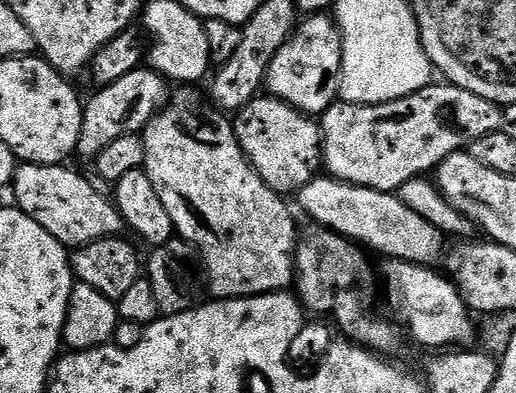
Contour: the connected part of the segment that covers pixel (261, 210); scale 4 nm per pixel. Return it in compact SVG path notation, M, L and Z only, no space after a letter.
M176 89L173 95L171 92L166 106L157 110L155 117L148 122L147 127L142 132L142 138L146 149L142 170L150 177L150 182L154 184L154 189L158 192L158 198L161 199L162 205L166 205L166 213L170 213L173 232L198 252L199 258L202 260L203 270L206 272L207 290L209 287L216 299L243 299L250 295L271 295L273 291L284 291L293 286L298 230L296 231L296 223L292 220L292 211L284 204L287 202L280 194L267 187L262 181L262 177L258 177L258 173L248 164L248 158L244 156L238 145L235 126L230 122L227 114L221 113L215 106L209 105L207 107L203 97L196 92L196 89Z

